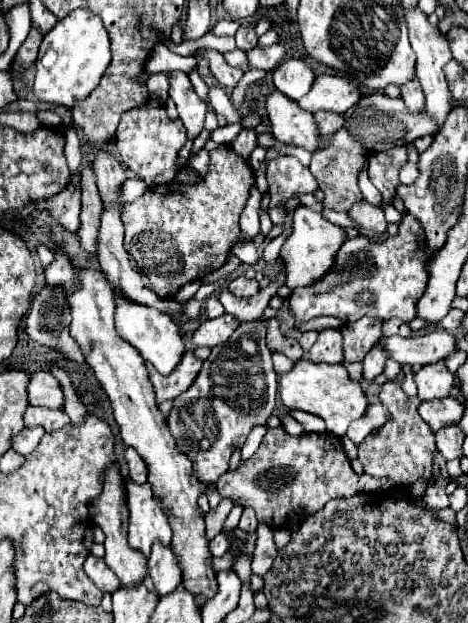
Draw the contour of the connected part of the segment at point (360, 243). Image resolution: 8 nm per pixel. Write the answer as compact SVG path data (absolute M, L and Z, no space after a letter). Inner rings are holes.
M406 213L400 225L400 233L396 237L386 239L384 243L374 243L364 235L348 239L340 247L332 271L322 281L318 281L312 287L294 289L292 297L288 299L294 317L298 321L310 321L312 317L330 315L340 319L342 323L358 321L364 315L378 319L398 317L404 323L416 319L416 301L420 301L428 279L424 261L430 259L430 251L420 249L416 245L416 235L424 239L420 223ZM364 289L370 289L376 295L378 301L374 305L360 307L356 303L356 295Z

